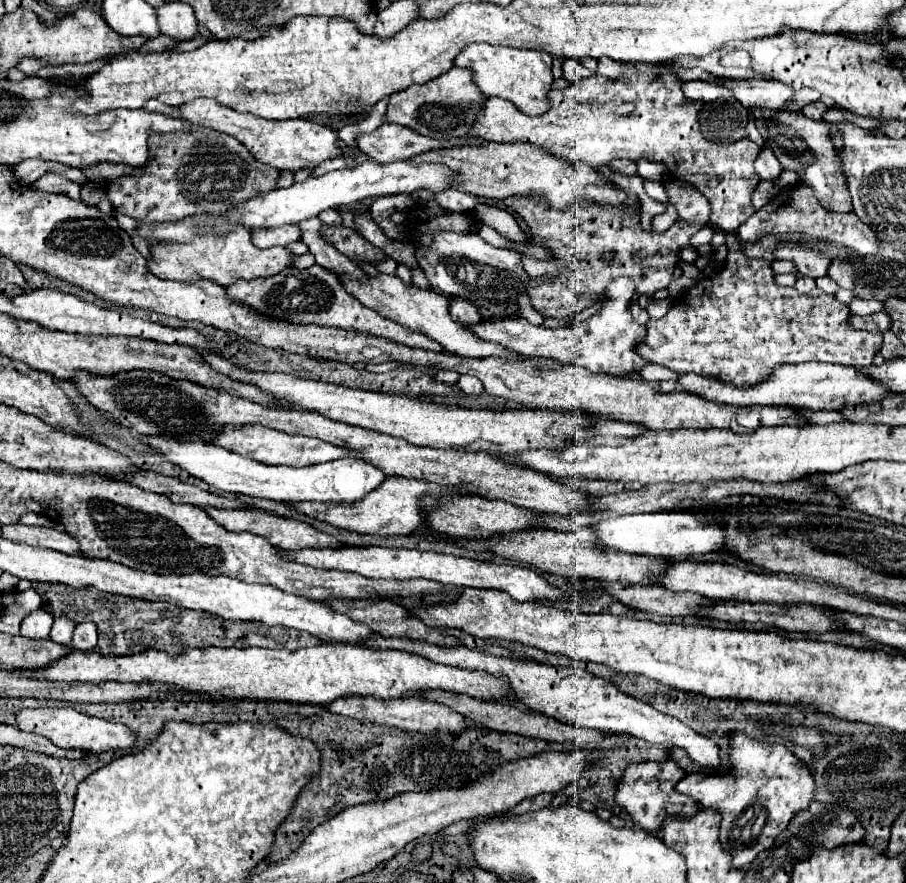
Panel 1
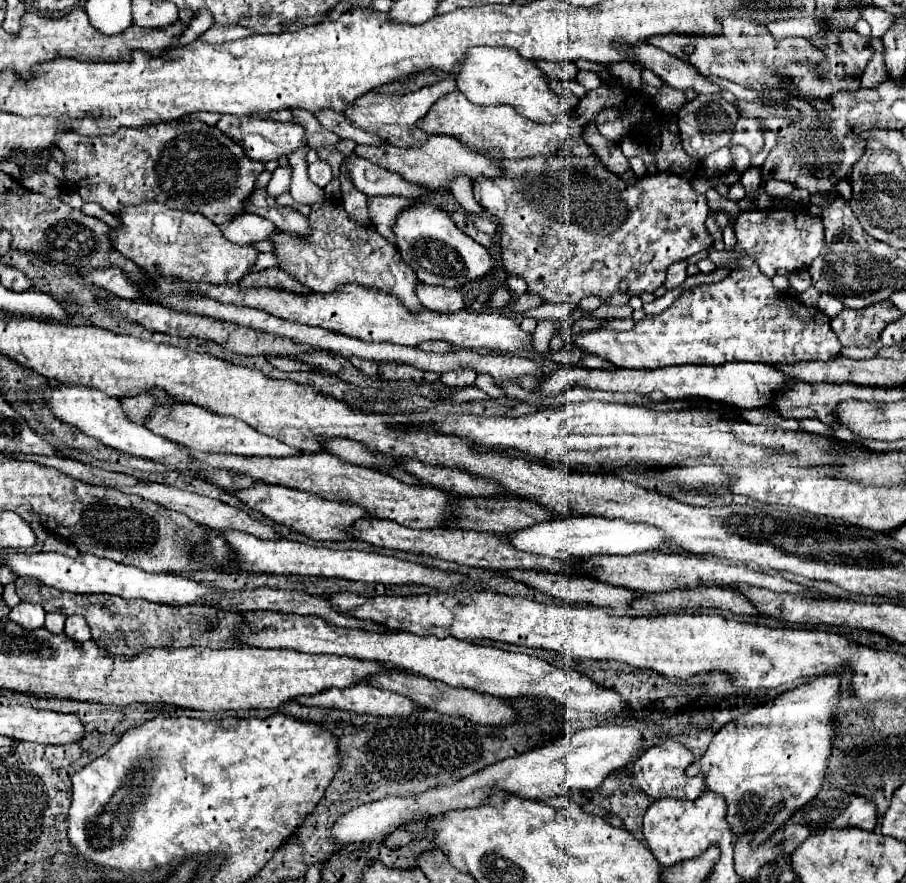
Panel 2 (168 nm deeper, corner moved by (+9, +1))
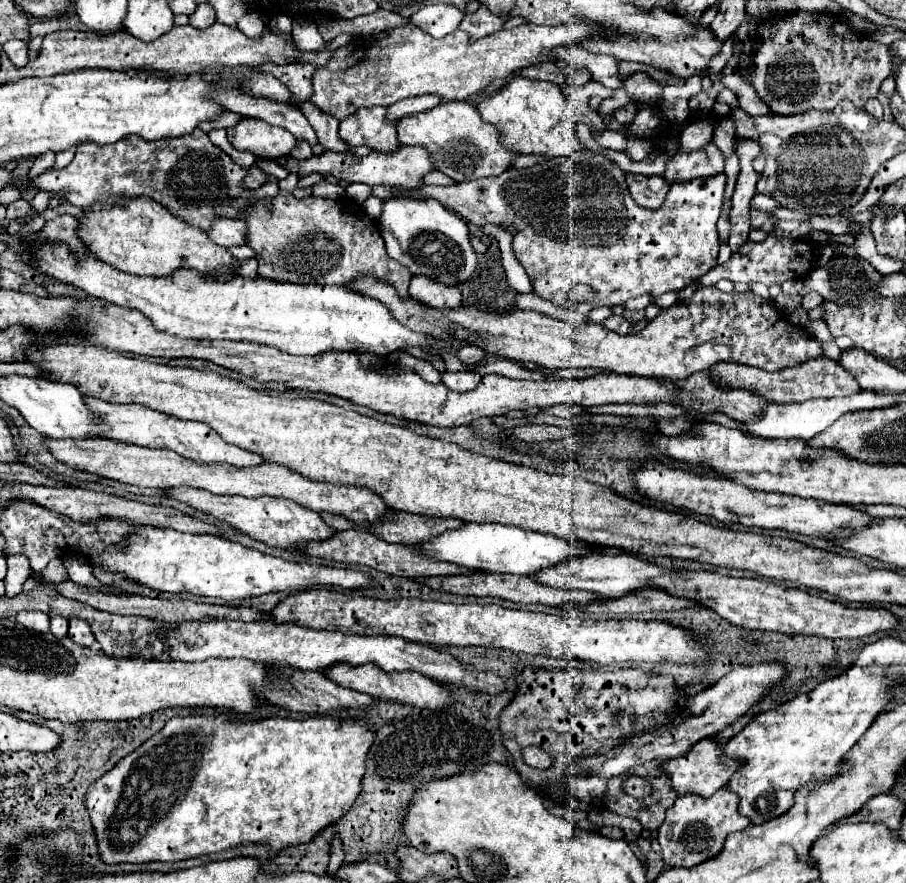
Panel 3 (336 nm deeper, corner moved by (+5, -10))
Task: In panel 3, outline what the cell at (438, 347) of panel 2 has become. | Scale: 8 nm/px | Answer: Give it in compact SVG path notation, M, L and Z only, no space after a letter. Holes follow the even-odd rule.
M464 345L460 351L458 351L458 359L464 363L464 365L474 365L478 361L484 359L484 351L476 345Z

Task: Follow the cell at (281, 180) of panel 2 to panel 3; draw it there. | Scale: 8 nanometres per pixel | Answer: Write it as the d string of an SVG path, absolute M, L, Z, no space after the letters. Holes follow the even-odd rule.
M280 191L272 205L248 209L244 221L248 225L248 245L256 251L258 275L264 279L300 285L348 285L356 277L372 275L392 285L398 297L408 299L412 275L388 257L378 223L348 197L322 199L310 195L296 199L288 191Z

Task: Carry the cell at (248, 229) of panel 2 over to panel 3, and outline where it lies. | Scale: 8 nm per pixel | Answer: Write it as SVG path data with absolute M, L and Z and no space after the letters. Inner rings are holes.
M220 217L220 221L216 221L216 225L212 225L212 229L208 229L206 233L208 233L208 237L212 237L212 241L216 245L240 247L240 245L246 245L248 227L242 219Z

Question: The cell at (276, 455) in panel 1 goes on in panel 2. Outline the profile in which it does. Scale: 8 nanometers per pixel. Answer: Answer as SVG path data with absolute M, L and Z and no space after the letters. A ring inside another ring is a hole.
M196 404L156 406L156 410L152 410L152 418L146 418L144 426L158 436L164 436L172 442L178 442L192 450L202 450L202 452L222 452L222 454L240 454L240 456L272 456L272 458L300 454L300 450L286 446L284 442L280 442L276 438L256 432L254 428L246 426L238 418L212 414Z

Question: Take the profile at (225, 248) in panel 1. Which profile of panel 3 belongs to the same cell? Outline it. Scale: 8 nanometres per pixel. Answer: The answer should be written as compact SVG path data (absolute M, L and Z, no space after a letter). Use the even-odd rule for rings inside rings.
M146 197L116 201L112 209L92 209L92 213L84 213L80 219L80 237L100 261L132 275L168 277L184 267L194 269L204 277L216 277L216 281L228 281L238 275L238 259L230 255L226 247L212 243L202 229L172 217L168 209Z

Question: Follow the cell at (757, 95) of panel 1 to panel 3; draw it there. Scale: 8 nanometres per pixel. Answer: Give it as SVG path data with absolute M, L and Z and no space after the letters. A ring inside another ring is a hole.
M574 47L560 49L560 59L566 63L576 63L578 67L586 67L596 81L610 89L620 89L626 83L626 77L622 77L618 69L618 59L612 55L600 55L600 53L588 53L588 51L576 51Z

